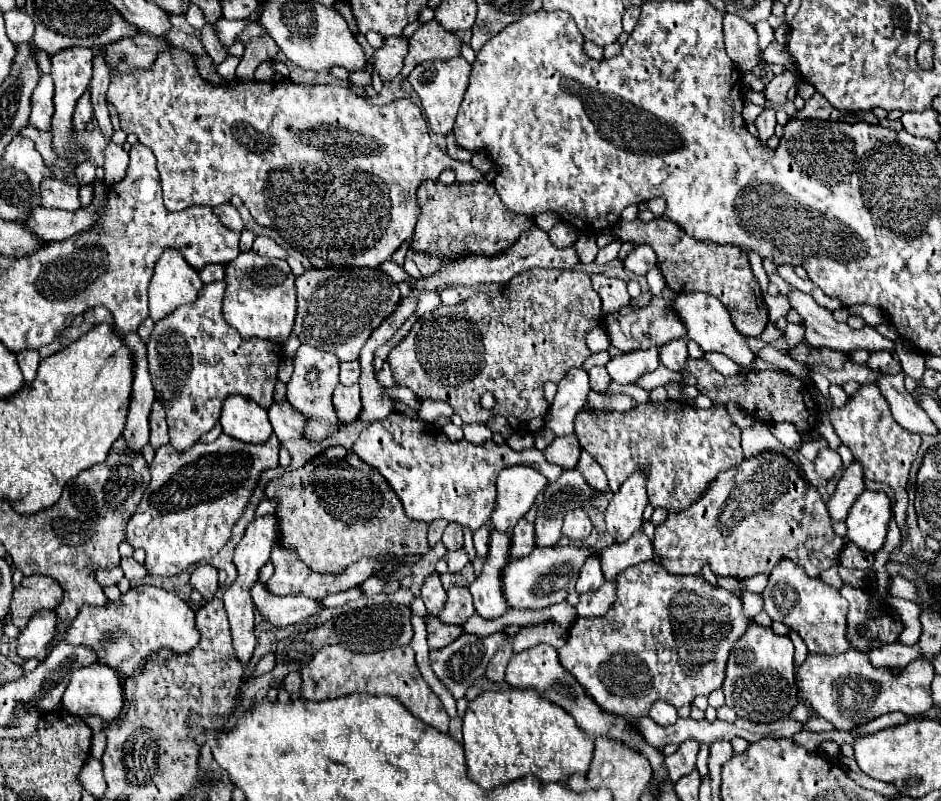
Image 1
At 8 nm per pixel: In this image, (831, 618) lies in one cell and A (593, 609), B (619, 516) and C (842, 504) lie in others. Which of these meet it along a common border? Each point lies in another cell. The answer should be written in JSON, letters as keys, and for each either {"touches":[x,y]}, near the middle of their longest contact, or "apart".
{"A":"apart","B":"apart","C":"apart"}

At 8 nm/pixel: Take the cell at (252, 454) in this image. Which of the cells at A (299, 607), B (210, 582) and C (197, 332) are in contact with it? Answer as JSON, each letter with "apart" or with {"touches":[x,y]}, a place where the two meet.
{"A":"apart","B":{"touches":[197,564]},"C":{"touches":[182,450]}}

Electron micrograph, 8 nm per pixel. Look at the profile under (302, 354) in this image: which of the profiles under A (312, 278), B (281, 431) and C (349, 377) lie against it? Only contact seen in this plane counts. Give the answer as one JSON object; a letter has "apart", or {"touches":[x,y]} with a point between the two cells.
{"A":{"touches":[323,350]},"B":{"touches":[300,412]},"C":{"touches":[339,372]}}

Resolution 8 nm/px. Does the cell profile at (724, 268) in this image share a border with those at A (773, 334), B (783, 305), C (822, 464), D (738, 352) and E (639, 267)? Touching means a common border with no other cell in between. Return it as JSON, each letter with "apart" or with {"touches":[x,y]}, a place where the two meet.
{"A":{"touches":[764,329]},"B":{"touches":[766,307]},"C":"apart","D":{"touches":[723,307]},"E":{"touches":[652,250]}}

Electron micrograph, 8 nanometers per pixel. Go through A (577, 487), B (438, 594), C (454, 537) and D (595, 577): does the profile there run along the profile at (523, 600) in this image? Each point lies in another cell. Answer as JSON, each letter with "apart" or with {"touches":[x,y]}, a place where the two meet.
{"A":{"touches":[544,547]},"B":"apart","C":"apart","D":{"touches":[582,567]}}

